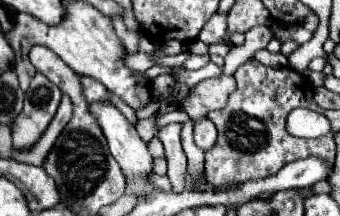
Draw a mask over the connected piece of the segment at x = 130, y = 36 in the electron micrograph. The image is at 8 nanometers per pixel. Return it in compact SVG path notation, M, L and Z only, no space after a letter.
M113 19L113 25L115 25L115 31L117 31L119 39L123 41L127 53L129 55L139 53L139 39L141 39L141 35L135 33L135 31L131 31L131 29L127 29L125 23L123 23L123 19Z

